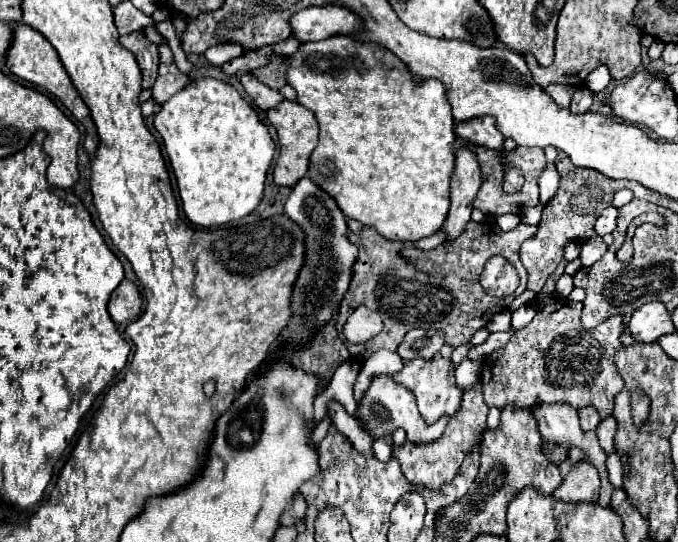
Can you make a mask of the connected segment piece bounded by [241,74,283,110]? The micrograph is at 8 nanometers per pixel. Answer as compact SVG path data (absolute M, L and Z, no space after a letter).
M253 74L241 76L241 84L243 84L245 92L253 98L253 102L255 102L261 110L275 108L277 104L283 102L283 96L281 96L277 90L273 90L273 88L269 88L267 84L259 82Z

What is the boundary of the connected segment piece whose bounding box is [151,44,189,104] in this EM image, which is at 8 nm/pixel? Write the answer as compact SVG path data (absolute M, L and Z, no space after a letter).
M161 44L159 46L159 76L157 76L157 80L155 80L153 88L151 88L153 90L153 102L155 104L167 102L187 82L189 82L189 78L177 68L171 48L167 44Z

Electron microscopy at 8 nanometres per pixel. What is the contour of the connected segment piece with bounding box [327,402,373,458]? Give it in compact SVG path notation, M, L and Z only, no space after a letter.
M329 402L327 416L331 418L331 424L355 446L357 452L363 452L363 456L371 456L373 458L371 436L361 428L361 424L359 424L357 418L349 416L339 402Z

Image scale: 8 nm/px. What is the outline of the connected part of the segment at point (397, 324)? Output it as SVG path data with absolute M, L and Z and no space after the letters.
M467 222L465 230L457 240L437 246L429 252L415 248L413 242L387 240L373 226L363 226L363 230L357 236L349 232L347 238L359 248L359 254L351 268L353 270L351 286L339 308L339 318L337 318L339 336L343 336L341 324L347 320L347 316L359 304L365 304L369 310L375 310L381 316L383 330L363 344L347 342L351 356L359 362L363 362L363 358L367 360L379 348L397 350L403 336L413 328L443 330L447 336L447 344L451 346L467 344L469 338L489 322L491 312L497 312L499 308L507 308L513 302L513 296L493 298L485 294L485 290L479 284L479 276L483 272L485 262L493 254L505 256L515 266L521 278L519 286L521 284L525 286L527 272L519 260L519 248L523 240L531 238L535 232L537 226L529 226L529 224L519 224L515 230L503 232L493 222L479 222L479 224Z

